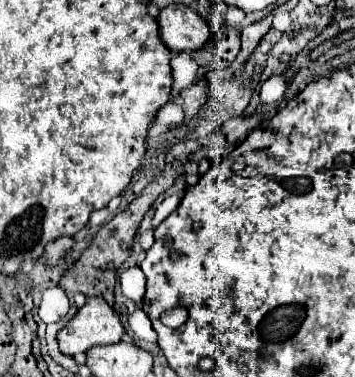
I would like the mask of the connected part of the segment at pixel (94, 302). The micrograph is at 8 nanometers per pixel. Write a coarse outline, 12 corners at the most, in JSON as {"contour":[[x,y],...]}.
{"contour":[[89,297],[59,331],[63,355],[121,341],[123,325],[101,297]]}

